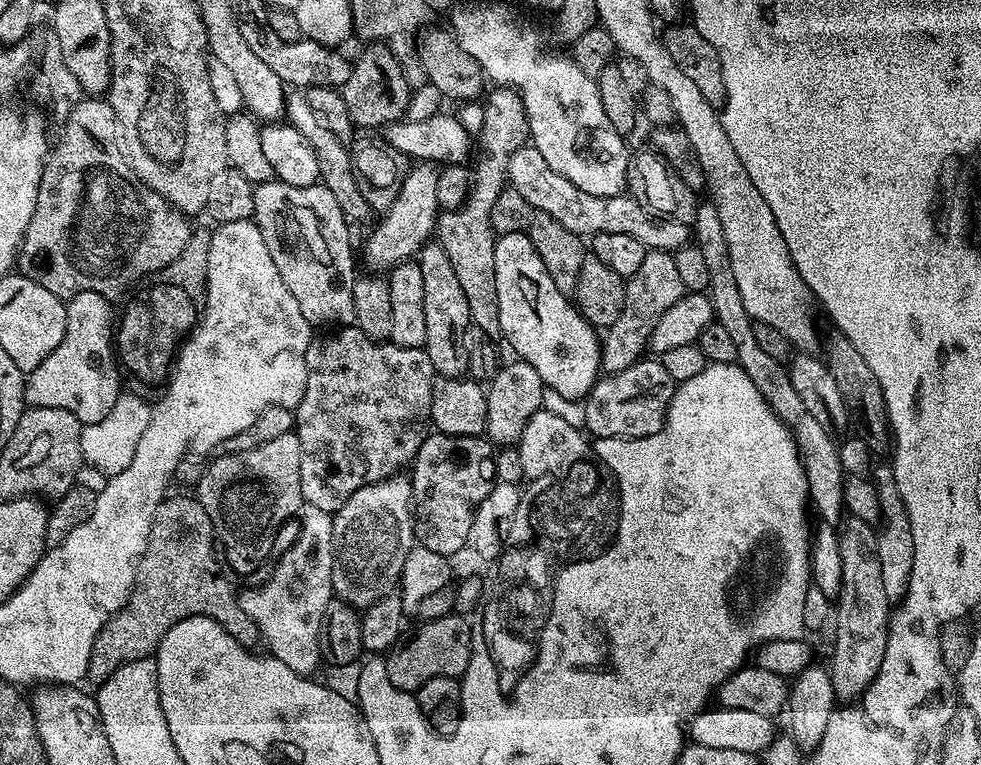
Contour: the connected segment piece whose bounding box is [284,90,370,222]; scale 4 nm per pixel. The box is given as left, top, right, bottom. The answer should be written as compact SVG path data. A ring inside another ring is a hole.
M292 90L287 93L284 101L284 116L287 123L294 126L294 130L298 130L298 134L302 134L302 138L306 138L306 142L310 142L310 150L314 150L314 158L318 158L318 170L320 171L319 183L330 190L330 194L334 194L334 198L338 198L338 206L342 206L342 214L347 216L349 221L364 220L370 216L368 204L364 201L364 195L360 190L360 184L356 180L356 171L352 169L352 153L346 147L345 141L329 130L320 120L320 116L314 110L310 110L310 102L306 102L303 91Z

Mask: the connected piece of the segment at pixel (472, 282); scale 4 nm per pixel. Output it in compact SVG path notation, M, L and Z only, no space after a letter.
M496 86L483 101L484 117L480 139L480 157L470 168L470 187L462 204L456 209L441 211L436 217L435 239L446 250L454 265L454 275L466 293L466 306L470 306L470 318L475 327L493 338L500 336L498 322L498 286L494 282L494 250L498 236L492 231L491 210L498 196L508 184L508 159L529 143L528 119L520 93L514 88Z

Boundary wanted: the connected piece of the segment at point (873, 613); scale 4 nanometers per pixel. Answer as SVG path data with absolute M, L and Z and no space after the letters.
M848 516L838 535L842 552L842 586L834 608L836 649L832 652L830 673L837 697L859 698L874 682L884 661L890 601L882 586L882 562L878 562L876 528L856 516Z

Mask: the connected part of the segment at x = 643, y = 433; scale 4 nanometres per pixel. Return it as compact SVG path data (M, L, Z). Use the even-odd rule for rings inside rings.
M642 358L637 364L621 372L601 375L595 386L588 392L583 401L585 410L583 427L589 433L592 431L593 437L637 440L664 431L664 421L668 419L668 407L672 401L672 395L676 393L678 384L677 381L670 378L670 374L666 374L666 366L662 366L659 359L648 359Z

